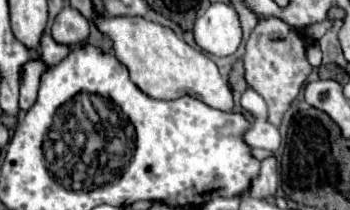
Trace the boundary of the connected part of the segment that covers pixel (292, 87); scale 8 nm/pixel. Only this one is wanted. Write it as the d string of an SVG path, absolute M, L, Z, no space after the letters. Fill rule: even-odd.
M265 17L261 19L245 47L245 81L251 89L255 89L269 107L269 123L279 127L283 115L299 95L301 87L307 83L309 73L313 67L307 61L307 41L303 33L289 23L281 21L279 17Z

